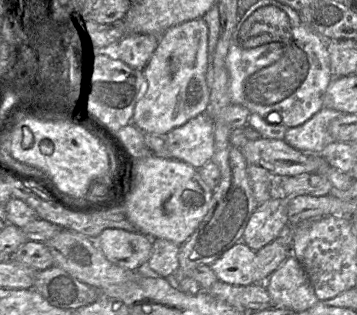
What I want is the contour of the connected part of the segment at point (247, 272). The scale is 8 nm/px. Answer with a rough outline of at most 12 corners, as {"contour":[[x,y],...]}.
{"contour":[[242,241],[210,264],[218,280],[254,284],[256,252]]}

